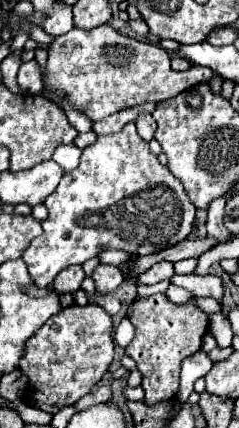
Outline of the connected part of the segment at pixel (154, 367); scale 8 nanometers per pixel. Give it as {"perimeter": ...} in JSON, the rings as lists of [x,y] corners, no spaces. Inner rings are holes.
{"perimeter":[[[164,294],[138,298],[128,308],[128,320],[136,328],[136,336],[126,348],[126,354],[136,362],[142,374],[142,388],[146,392],[144,404],[154,406],[162,400],[174,400],[180,388],[182,360],[202,348],[202,338],[208,332],[208,314],[188,302],[184,306],[172,304]]]}

